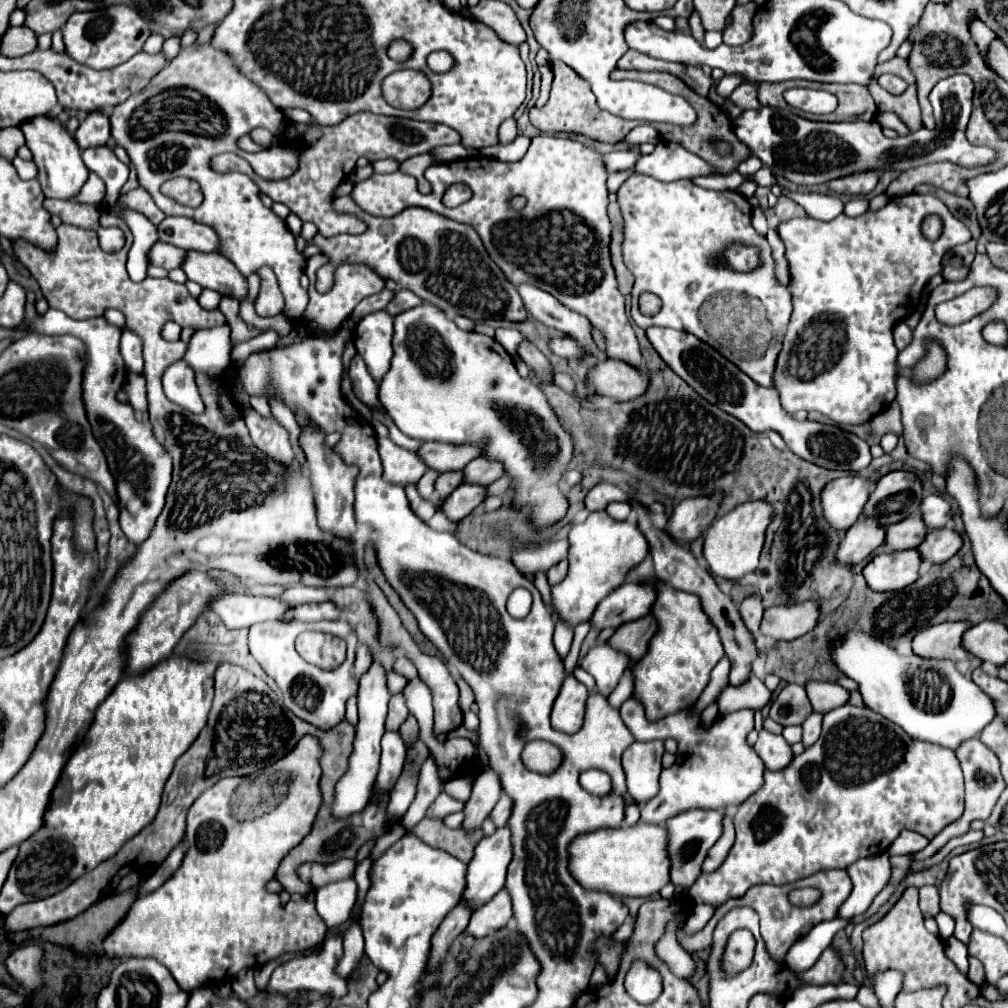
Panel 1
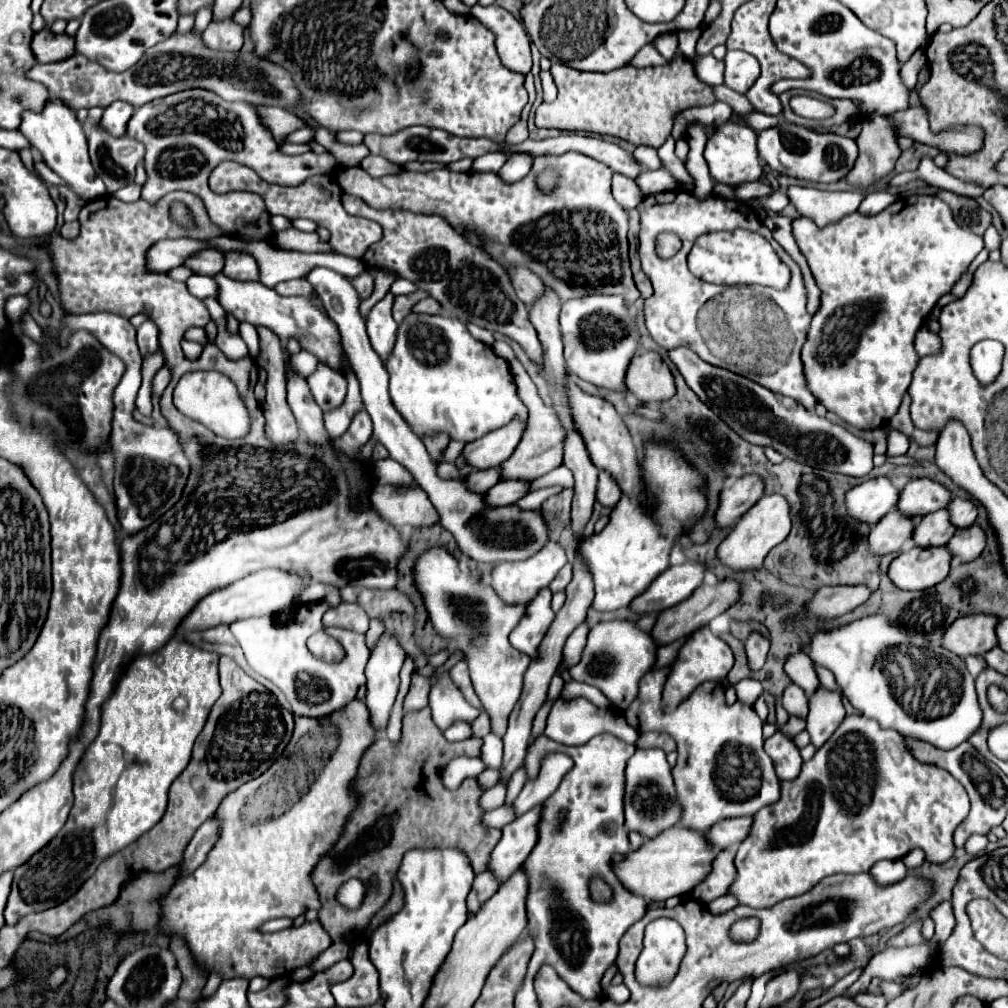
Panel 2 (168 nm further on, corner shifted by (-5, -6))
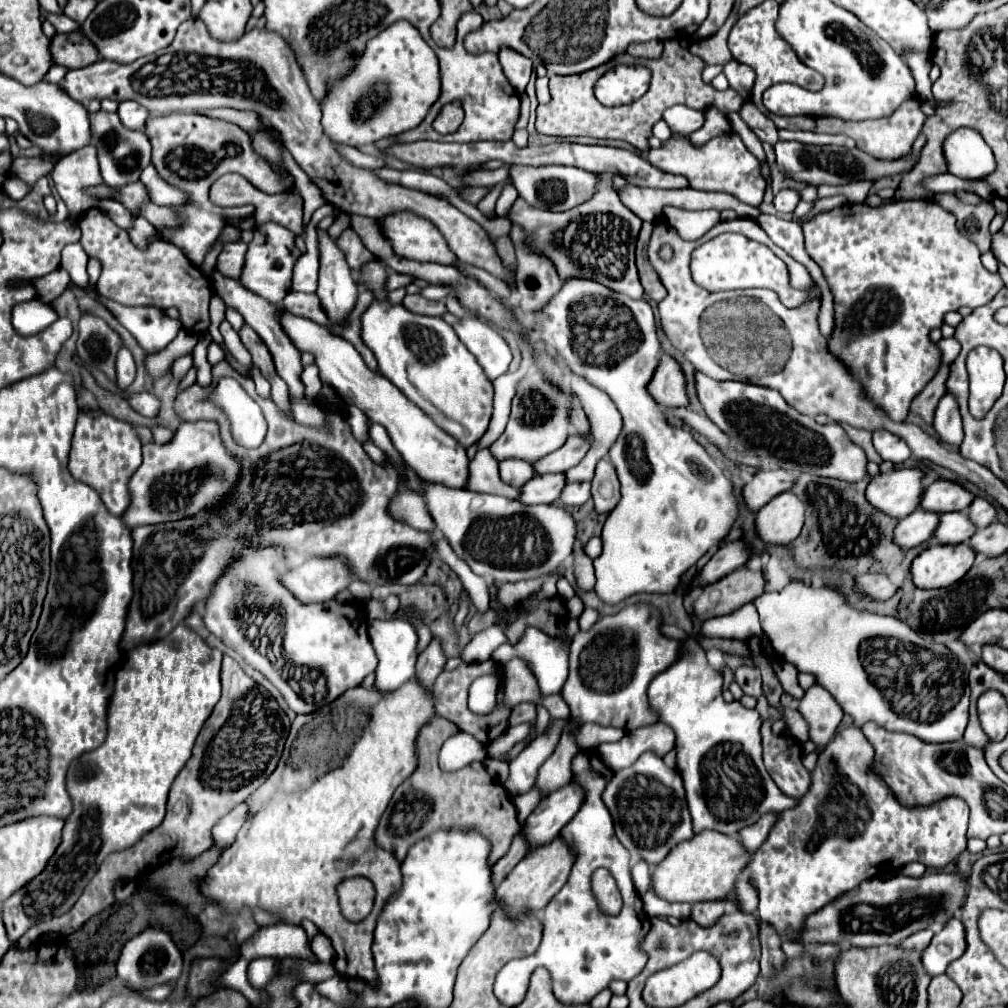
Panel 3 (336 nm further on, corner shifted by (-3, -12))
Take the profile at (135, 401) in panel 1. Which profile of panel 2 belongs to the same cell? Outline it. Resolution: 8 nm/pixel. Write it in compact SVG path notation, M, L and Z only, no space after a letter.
M165 366L153 376L153 384L151 384L153 396L161 396L161 394L163 394L165 386L169 384L169 376L171 376L171 372L169 372L169 368L165 368Z

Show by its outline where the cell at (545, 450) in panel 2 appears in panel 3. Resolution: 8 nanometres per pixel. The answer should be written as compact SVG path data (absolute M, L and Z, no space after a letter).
M569 436L569 440L565 442L565 446L561 446L559 450L547 454L545 458L537 460L535 472L537 474L549 474L549 472L567 472L569 468L577 466L583 456L587 454L591 446L589 436Z

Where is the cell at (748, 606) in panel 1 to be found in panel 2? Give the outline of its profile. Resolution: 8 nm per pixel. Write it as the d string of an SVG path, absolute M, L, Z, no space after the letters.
M751 632L747 642L745 642L745 650L747 650L749 666L753 670L759 670L765 662L765 656L767 656L767 650L769 650L769 640L759 632Z

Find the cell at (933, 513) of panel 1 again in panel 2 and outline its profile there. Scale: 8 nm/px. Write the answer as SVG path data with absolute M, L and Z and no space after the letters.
M953 498L947 506L947 512L949 512L949 520L953 520L957 528L967 528L977 518L977 506L967 498Z

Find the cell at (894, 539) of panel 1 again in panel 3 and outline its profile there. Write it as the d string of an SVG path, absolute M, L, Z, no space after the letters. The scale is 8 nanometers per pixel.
M947 512L941 516L941 524L933 534L937 544L961 544L975 534L977 526L969 520L965 512Z

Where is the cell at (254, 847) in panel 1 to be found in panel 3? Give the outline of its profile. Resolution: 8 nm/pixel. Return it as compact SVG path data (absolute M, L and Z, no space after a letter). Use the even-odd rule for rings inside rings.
M409 680L393 692L379 692L375 690L375 686L353 686L343 692L335 702L311 714L297 716L291 724L291 732L275 772L249 798L251 814L245 826L239 830L237 840L223 852L219 862L201 882L203 894L229 912L237 912L243 906L249 906L265 908L271 914L279 914L283 922L301 924L303 918L311 920L319 928L319 932L323 932L331 940L336 959L348 961L345 976L357 976L377 986L377 974L371 954L373 930L377 924L377 916L385 906L385 900L391 896L391 892L399 890L401 864L391 852L377 846L375 830L379 826L379 818L387 810L395 788L403 780L407 780L417 768L415 738L419 730L427 726L431 716L435 716L433 690L425 688L419 680ZM355 876L363 876L373 882L375 904L371 914L363 922L355 924L347 920L345 932L345 918L339 910L337 886L343 880Z

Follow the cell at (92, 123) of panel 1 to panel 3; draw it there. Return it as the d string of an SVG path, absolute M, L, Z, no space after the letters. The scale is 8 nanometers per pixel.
M133 100L121 102L117 114L119 114L121 122L131 130L137 130L137 128L145 126L145 122L149 118L149 112L143 110L143 106L139 106L139 102L133 102Z

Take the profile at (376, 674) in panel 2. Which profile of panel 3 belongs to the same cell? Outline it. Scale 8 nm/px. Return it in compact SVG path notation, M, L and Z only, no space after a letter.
M373 620L369 622L369 636L373 642L373 648L377 652L379 658L379 666L377 666L377 680L375 686L379 690L397 690L403 682L407 682L409 678L415 676L415 662L417 662L417 632L409 622L403 620L389 620L389 622L381 622L381 620Z

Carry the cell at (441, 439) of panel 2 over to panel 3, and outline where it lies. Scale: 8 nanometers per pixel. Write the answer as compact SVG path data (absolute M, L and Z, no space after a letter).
M291 312L281 314L281 324L301 352L311 352L315 356L315 364L321 370L321 380L333 386L337 394L345 400L345 404L357 406L365 412L367 418L371 418L371 422L385 426L395 450L423 482L461 490L467 488L469 458L465 448L453 436L443 432L421 408L407 400L401 390L397 390L387 378L383 378L379 372L371 372L349 342L333 336L327 326L319 326L307 318L293 316Z

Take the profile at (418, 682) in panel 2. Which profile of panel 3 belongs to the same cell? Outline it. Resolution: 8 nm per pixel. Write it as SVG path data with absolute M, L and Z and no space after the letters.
M433 638L431 644L419 654L419 660L417 660L417 674L415 678L421 680L425 686L433 686L435 678L443 672L443 666L447 662L447 656L441 648L441 640L439 638Z

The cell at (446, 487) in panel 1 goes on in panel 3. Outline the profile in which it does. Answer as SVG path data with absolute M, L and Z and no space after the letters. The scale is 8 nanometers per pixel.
M507 458L507 460L499 462L499 472L501 472L501 480L505 484L517 486L517 488L527 484L535 476L533 464L531 462L523 462L519 458Z

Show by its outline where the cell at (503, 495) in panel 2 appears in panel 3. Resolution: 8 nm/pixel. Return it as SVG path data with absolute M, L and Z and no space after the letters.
M543 474L529 480L521 488L521 502L525 504L553 504L565 486L565 474Z

